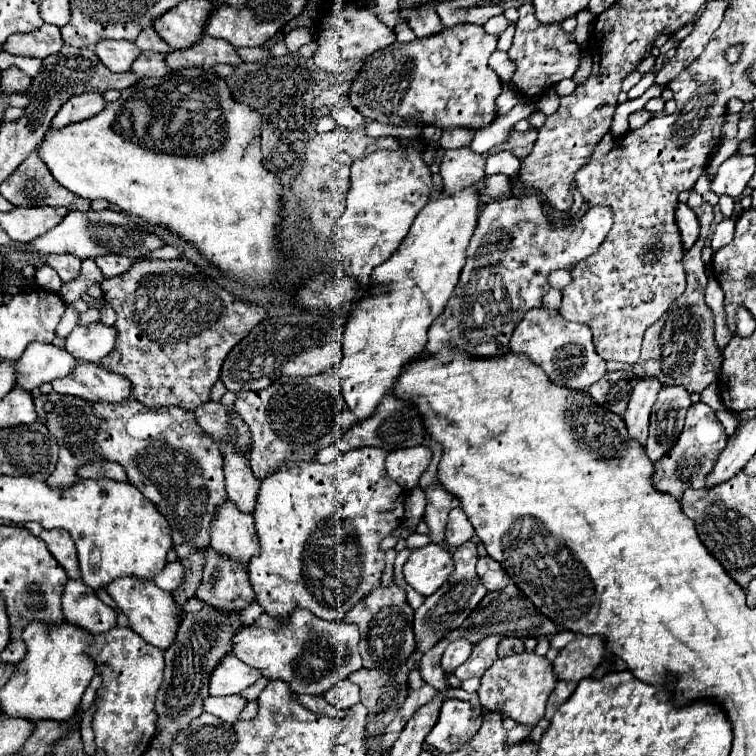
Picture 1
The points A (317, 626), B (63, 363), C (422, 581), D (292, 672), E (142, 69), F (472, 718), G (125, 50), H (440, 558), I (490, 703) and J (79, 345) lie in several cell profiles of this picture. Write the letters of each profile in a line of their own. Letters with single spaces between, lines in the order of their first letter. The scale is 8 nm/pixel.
A D
B
C H
E
F
G
I
J

